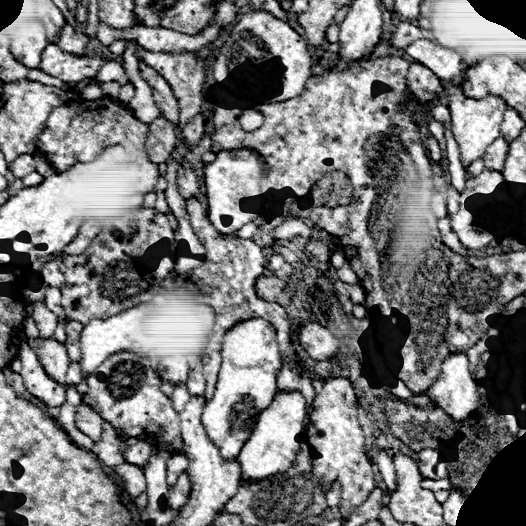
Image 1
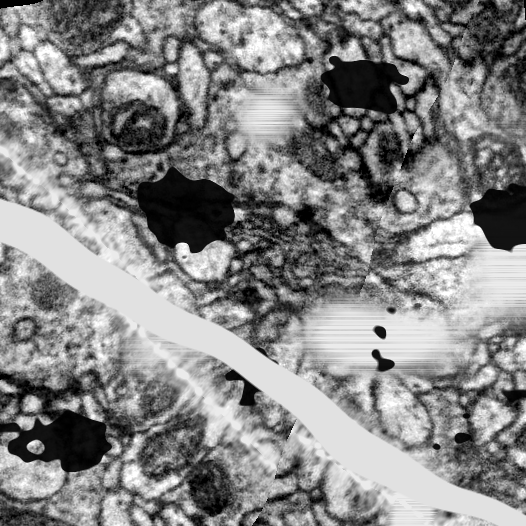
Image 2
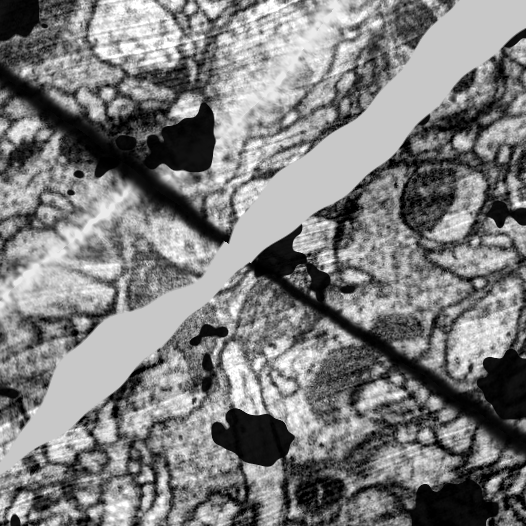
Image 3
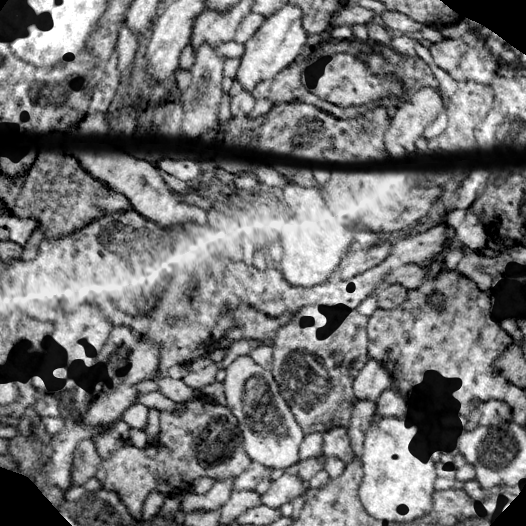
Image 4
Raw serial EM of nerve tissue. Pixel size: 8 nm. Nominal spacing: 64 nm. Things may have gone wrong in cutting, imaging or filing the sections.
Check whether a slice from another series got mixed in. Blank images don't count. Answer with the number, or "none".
none

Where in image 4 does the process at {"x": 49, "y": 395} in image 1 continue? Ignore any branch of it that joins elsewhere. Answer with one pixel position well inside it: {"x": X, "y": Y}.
{"x": 260, "y": 515}

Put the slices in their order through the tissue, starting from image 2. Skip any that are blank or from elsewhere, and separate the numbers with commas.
2, 3, 4, 1

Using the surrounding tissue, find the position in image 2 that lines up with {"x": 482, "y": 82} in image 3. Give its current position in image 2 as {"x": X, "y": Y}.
{"x": 5, "y": 100}

